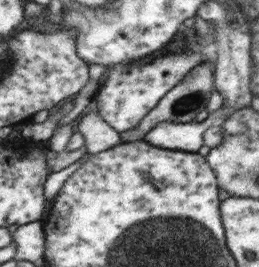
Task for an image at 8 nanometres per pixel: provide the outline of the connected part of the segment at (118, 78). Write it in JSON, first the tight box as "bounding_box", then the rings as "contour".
{"bounding_box":[96,52,210,133],"contour":[[[181,52],[173,55],[165,55],[161,59],[155,59],[150,63],[132,62],[127,65],[116,63],[107,65],[101,82],[101,88],[96,94],[101,117],[115,131],[121,133],[135,128],[141,123],[143,117],[153,109],[170,89],[179,85],[183,79],[193,72],[199,64],[210,62],[205,58],[195,58],[195,53]]]}

